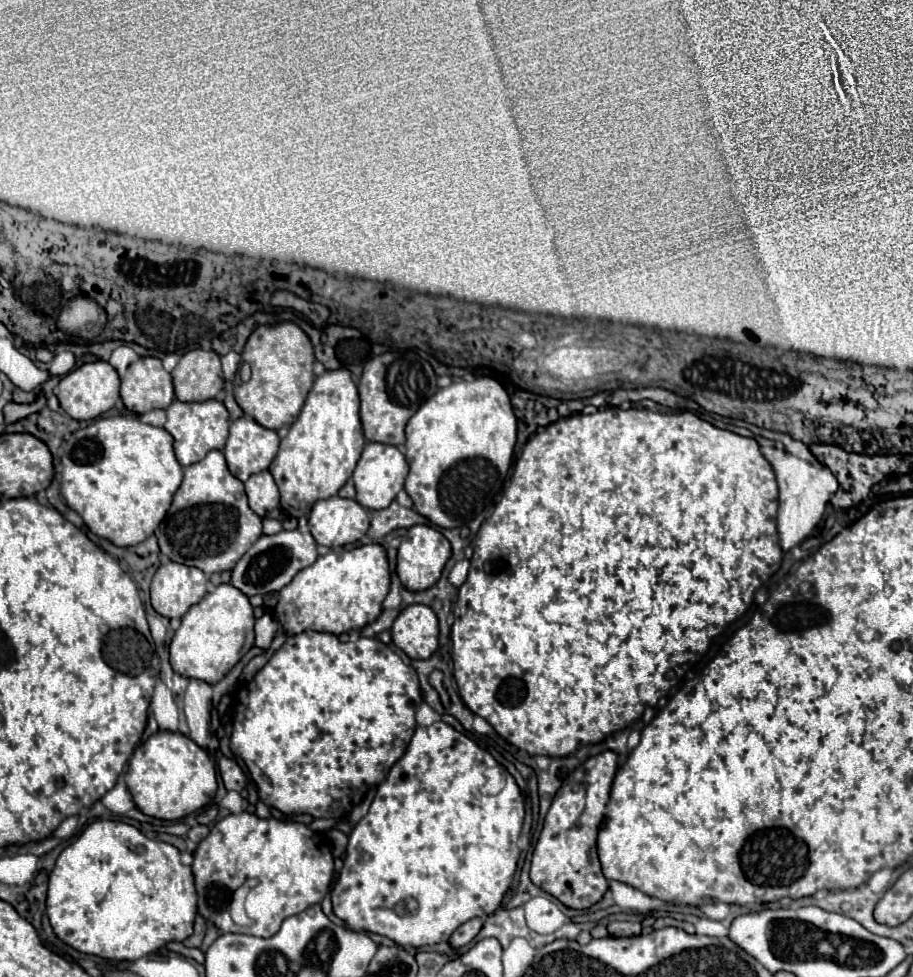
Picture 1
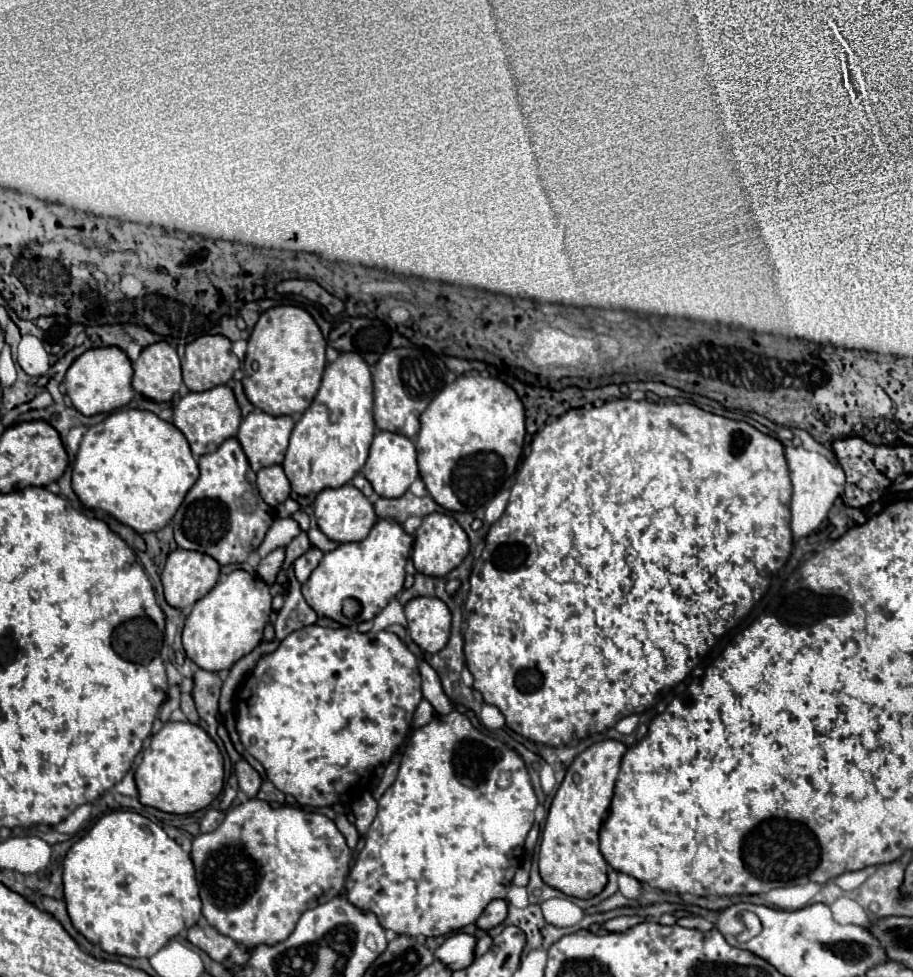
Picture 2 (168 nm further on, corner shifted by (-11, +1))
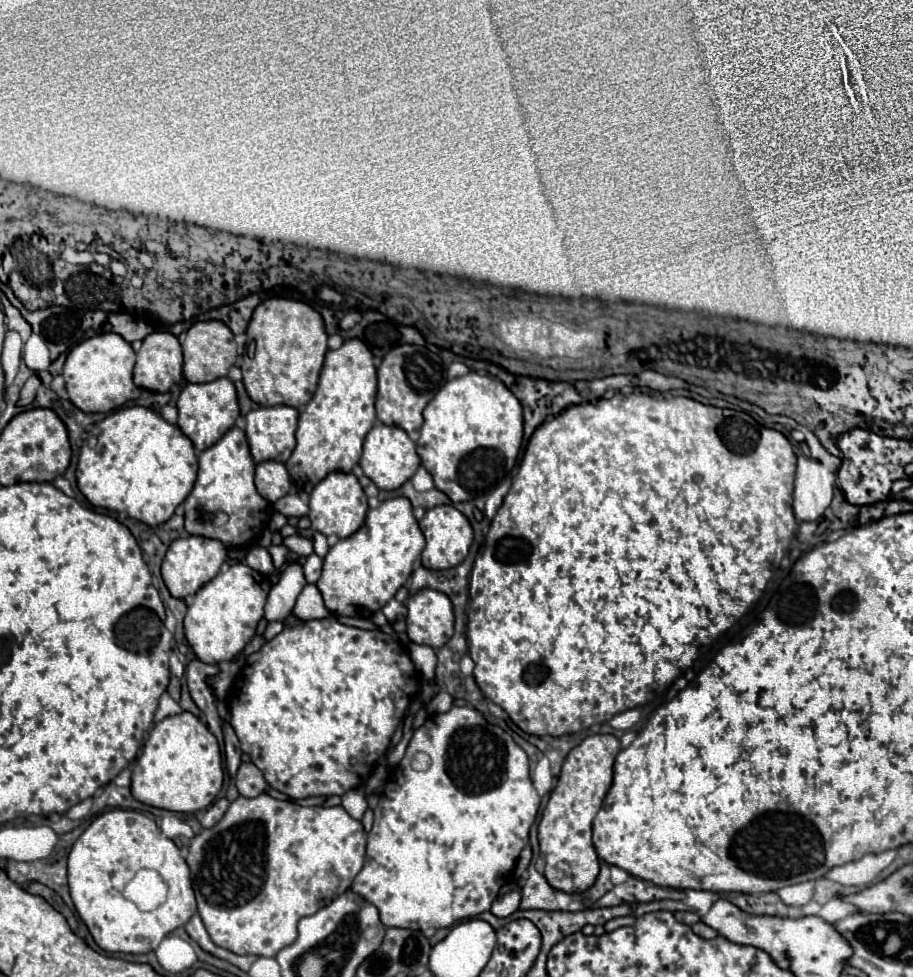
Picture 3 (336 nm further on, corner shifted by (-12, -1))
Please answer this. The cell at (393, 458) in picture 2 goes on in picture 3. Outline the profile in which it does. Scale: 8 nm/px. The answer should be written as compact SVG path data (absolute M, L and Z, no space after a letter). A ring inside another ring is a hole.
M383 423L375 425L363 443L363 457L361 457L361 469L363 473L383 491L395 491L399 489L399 485L403 485L405 481L409 481L415 471L419 469L421 461L419 455L415 451L415 443L407 437L407 433L399 427L387 427Z

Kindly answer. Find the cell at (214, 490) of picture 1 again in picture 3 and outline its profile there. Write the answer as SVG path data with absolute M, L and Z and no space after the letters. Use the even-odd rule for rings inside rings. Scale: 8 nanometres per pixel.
M233 427L229 429L213 447L205 449L199 455L199 473L193 491L185 499L185 531L189 535L199 535L199 537L209 537L209 539L219 539L223 541L225 547L239 547L247 549L255 539L263 535L267 521L271 517L271 503L265 501L261 495L257 495L255 483L255 463L249 453L247 437L241 429ZM259 509L259 523L253 521L253 513ZM217 511L227 513L229 523L225 527L213 525L213 517ZM247 513L247 519L241 519L241 515ZM245 533L255 533L255 535L245 535Z

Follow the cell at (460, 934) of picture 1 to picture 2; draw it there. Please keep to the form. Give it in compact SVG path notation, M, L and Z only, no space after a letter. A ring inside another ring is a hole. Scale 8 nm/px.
M494 899L484 911L482 911L482 915L478 917L478 927L480 929L492 929L492 927L496 927L496 925L500 925L504 919L506 919L506 915L508 915L508 903L504 901L504 899Z

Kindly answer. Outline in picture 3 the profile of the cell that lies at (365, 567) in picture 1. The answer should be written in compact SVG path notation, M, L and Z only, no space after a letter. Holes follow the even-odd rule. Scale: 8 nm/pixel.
M395 497L383 501L377 509L369 509L365 525L333 545L323 559L323 573L315 585L323 595L325 607L335 615L369 619L395 597L397 589L411 575L413 563L423 547L425 537L405 497Z

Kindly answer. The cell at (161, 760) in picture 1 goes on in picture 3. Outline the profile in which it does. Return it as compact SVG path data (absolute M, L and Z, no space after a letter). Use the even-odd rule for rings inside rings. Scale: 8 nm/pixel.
M183 711L155 723L141 757L133 767L131 793L137 801L177 811L193 813L209 807L223 785L223 761L217 739L211 731L191 713Z

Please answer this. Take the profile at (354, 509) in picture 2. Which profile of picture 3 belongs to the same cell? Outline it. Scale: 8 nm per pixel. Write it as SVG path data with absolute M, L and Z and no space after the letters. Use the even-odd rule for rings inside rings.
M331 473L323 481L317 483L317 487L311 493L309 499L309 519L311 527L323 535L337 535L339 539L351 537L359 525L363 525L363 517L367 517L367 497L357 481L355 475L351 473Z

